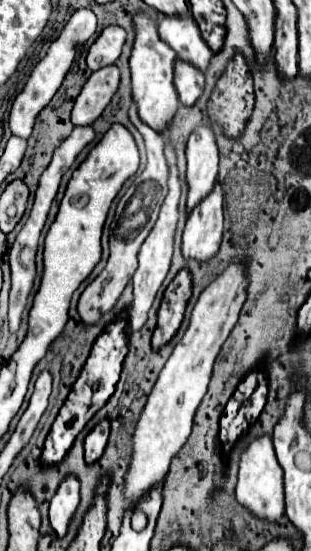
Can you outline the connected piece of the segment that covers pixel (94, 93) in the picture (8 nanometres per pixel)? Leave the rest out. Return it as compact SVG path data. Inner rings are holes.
M108 65L104 69L94 71L74 103L72 123L78 127L92 125L114 97L118 83L120 83L120 69L116 65Z

